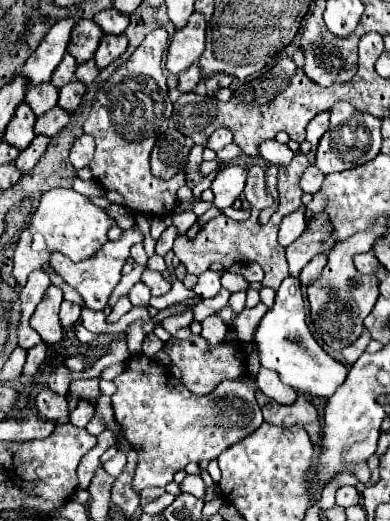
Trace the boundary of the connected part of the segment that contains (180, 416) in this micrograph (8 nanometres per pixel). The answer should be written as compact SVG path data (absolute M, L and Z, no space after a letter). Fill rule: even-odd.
M254 350L247 358L251 381L225 380L215 386L209 396L193 396L181 378L175 378L167 366L145 354L133 354L123 372L113 380L117 392L113 394L115 422L123 438L139 454L139 464L133 476L133 490L141 492L151 486L167 486L175 472L183 470L189 462L213 460L225 448L237 444L253 434L261 424L261 408L255 400L256 377L261 366L259 354Z

